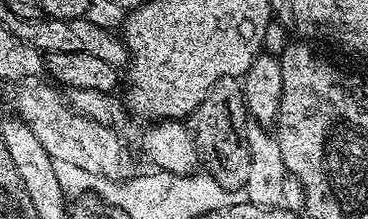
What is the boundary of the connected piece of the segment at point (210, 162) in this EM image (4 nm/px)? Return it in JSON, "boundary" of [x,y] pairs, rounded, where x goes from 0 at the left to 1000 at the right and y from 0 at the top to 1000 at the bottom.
{"boundary":[[[601,356],[576,384],[565,438],[527,498],[511,543],[511,589],[527,626],[527,671],[538,680],[538,717],[557,790],[598,840],[598,858],[622,868],[658,868],[674,822],[674,767],[679,763],[679,662],[668,635],[668,584],[674,571],[674,507],[668,447],[658,434],[658,384],[644,356]]]}

